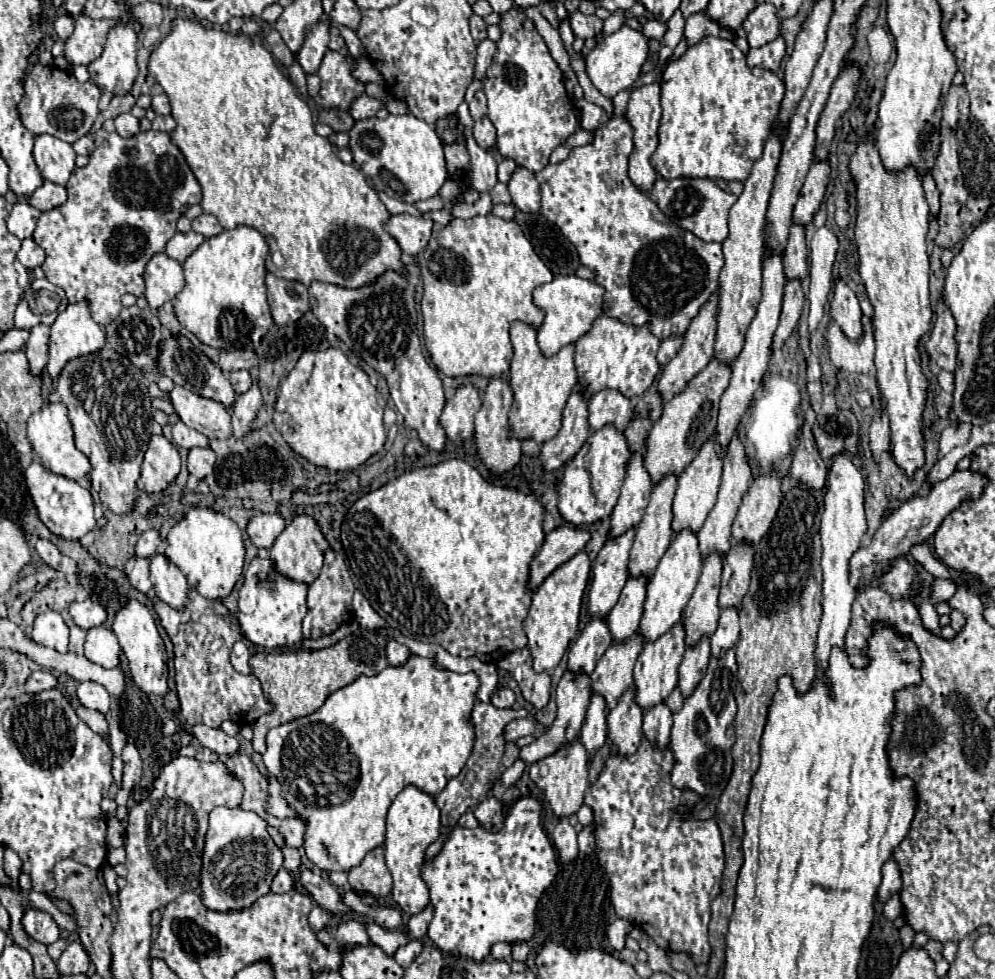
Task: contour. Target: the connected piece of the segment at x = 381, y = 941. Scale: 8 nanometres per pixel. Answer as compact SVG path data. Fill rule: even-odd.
M369 924L367 926L367 934L369 934L371 942L377 944L389 956L395 956L397 948L409 942L409 938L401 930L383 930L377 924Z

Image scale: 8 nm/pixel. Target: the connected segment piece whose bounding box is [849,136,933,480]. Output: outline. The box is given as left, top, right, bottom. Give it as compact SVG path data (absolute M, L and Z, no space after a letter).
M863 138L849 170L857 184L857 224L855 224L855 240L859 252L859 272L861 280L867 288L867 296L875 310L873 326L875 326L875 366L877 366L877 384L879 394L885 402L885 412L891 428L891 448L895 464L905 472L909 480L913 474L925 466L925 436L921 430L923 410L927 402L927 378L921 370L919 358L919 338L931 328L931 306L929 306L929 258L927 258L927 202L921 188L921 180L915 168L907 168L899 174L891 174L883 168L873 138Z

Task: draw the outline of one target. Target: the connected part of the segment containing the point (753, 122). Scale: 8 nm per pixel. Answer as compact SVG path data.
M707 36L703 38L699 44L687 48L687 52L671 62L667 66L667 70L663 72L663 78L661 78L661 106L663 106L663 116L661 116L661 124L659 124L659 146L657 150L653 152L651 156L651 166L657 168L657 172L665 178L665 180L671 180L671 178L681 178L681 176L687 176L687 178L723 178L725 182L733 182L733 180L747 180L749 172L751 172L751 166L753 166L753 160L761 158L763 154L763 142L767 140L767 134L771 130L771 124L777 116L777 110L779 110L779 104L783 100L783 80L777 78L775 72L771 70L761 70L761 68L753 68L749 70L747 64L745 64L745 54L731 42L731 40L725 40L725 38L717 38L717 36Z

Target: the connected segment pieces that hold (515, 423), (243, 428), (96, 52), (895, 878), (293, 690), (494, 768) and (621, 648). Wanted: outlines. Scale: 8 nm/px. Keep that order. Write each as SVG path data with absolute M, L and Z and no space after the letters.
M511 324L511 344L513 344L513 360L509 372L509 386L513 390L513 406L509 412L509 438L517 440L535 440L543 444L551 440L561 426L561 412L567 404L567 398L577 384L577 370L573 364L573 346L565 346L555 358L543 358L539 354L539 346L535 342L537 330L523 324Z
M257 382L247 390L247 394L241 394L233 406L231 414L231 426L233 426L233 436L235 438L245 438L251 432L251 420L255 420L257 410L261 406L261 392Z
M87 14L75 18L75 30L65 42L65 58L71 64L89 66L103 52L105 38L113 26L121 20L93 20Z
M887 860L883 864L883 880L877 890L877 898L879 898L879 902L887 902L899 890L901 890L901 876L899 876L897 864L893 860Z
M375 632L351 634L337 642L331 648L323 650L299 650L299 652L269 652L269 654L253 654L249 660L253 674L259 678L263 686L263 694L273 706L271 712L263 714L253 724L252 745L255 752L263 754L266 751L266 735L269 728L291 722L301 716L313 714L323 706L327 696L351 682L359 676L375 676L387 668L385 646L377 642Z
M475 702L473 706L473 712L471 712L471 722L475 726L475 746L473 746L473 752L467 760L467 766L461 770L459 776L451 778L447 782L447 786L443 788L443 792L439 792L435 796L435 804L439 806L441 810L441 824L445 828L449 826L455 826L459 816L465 814L467 810L475 808L475 804L479 804L481 800L485 800L495 782L501 778L501 770L499 770L499 760L503 756L503 750L505 750L505 738L503 738L503 728L515 720L515 718L523 718L527 716L527 710L499 710L495 708L493 704L485 704L485 702Z
M635 632L623 642L615 642L597 662L591 674L591 688L607 700L607 708L613 708L617 698L633 684L633 666L643 648L643 636Z

